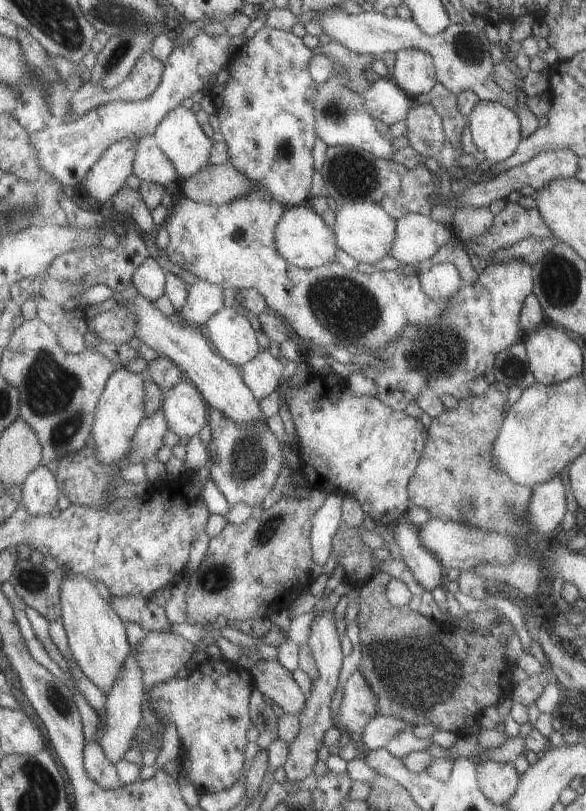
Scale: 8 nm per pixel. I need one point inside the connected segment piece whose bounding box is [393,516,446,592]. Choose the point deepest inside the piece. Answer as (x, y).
(430, 572)

